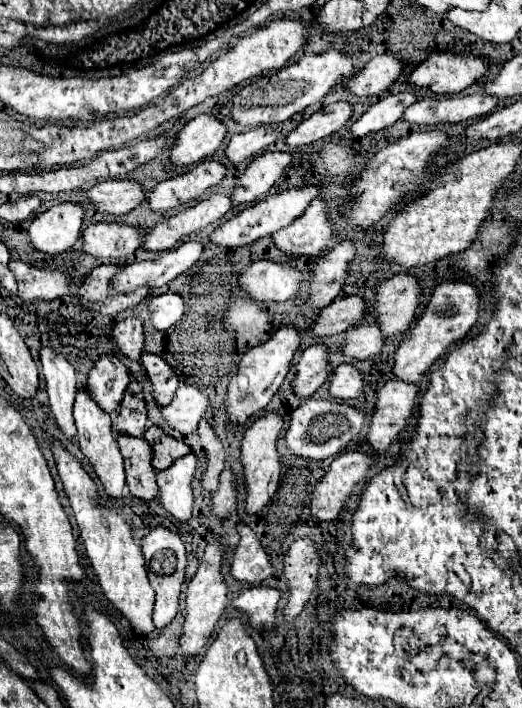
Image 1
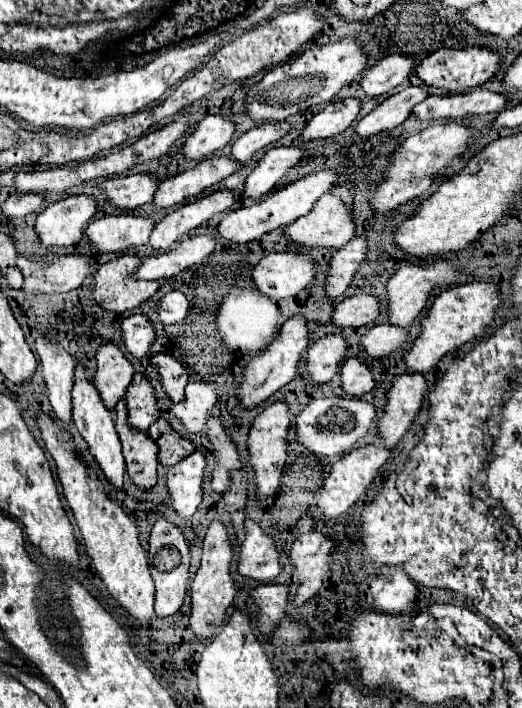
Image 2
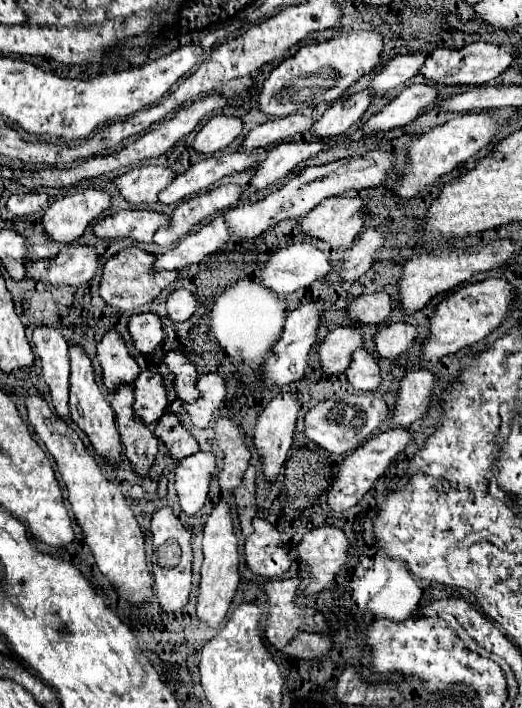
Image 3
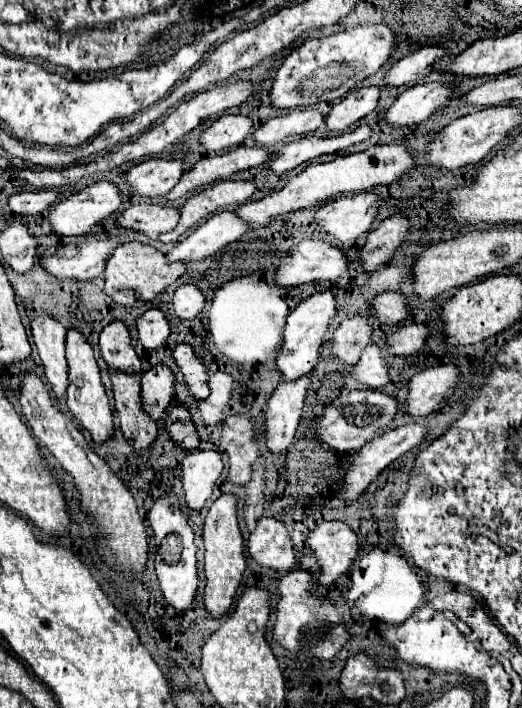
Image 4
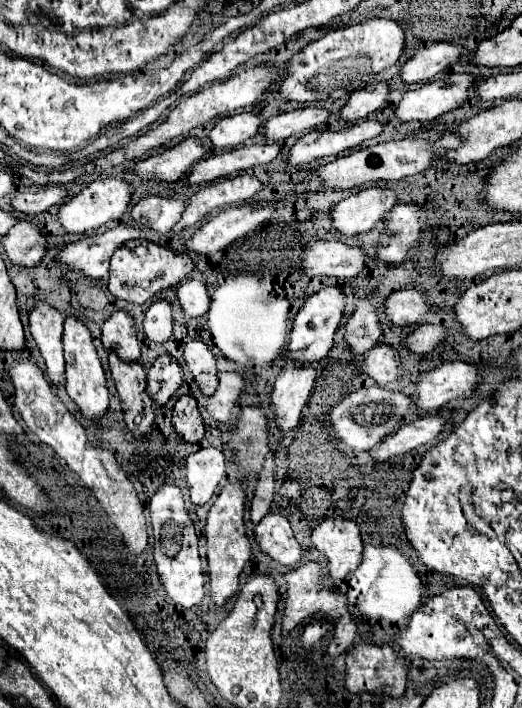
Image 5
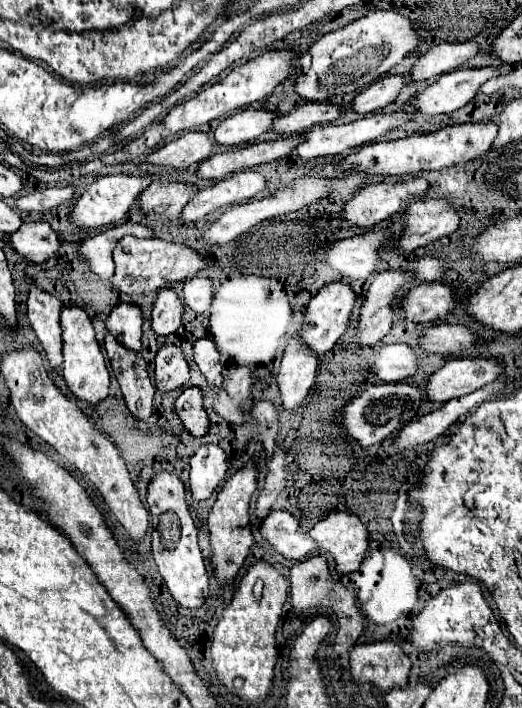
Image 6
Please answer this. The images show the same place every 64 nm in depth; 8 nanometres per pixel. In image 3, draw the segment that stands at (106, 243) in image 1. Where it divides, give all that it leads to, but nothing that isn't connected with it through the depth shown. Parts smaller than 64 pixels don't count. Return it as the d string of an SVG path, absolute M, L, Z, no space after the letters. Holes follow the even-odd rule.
M122 210L118 214L106 216L102 220L98 220L92 226L92 234L98 240L136 240L136 242L152 242L154 232L160 226L166 226L170 222L168 214L160 214L160 212L152 212L152 210Z

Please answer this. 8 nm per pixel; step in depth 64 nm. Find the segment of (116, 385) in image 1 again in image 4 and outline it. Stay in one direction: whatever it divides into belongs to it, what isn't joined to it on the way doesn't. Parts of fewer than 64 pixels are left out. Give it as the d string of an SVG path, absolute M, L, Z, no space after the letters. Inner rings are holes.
M122 322L108 324L100 334L100 356L114 372L140 374L140 358L134 352L130 334Z

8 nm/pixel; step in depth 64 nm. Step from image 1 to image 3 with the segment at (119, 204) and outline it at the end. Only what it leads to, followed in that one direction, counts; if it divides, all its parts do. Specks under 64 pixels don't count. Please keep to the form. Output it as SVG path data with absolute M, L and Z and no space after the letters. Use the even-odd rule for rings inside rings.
M142 166L114 178L114 184L126 202L138 206L138 204L156 202L158 192L164 190L172 180L174 172L170 168Z

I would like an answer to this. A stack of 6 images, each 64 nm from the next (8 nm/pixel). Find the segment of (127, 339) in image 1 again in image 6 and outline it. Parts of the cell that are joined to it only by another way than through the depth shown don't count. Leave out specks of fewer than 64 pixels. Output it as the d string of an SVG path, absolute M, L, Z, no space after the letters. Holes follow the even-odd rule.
M164 288L154 300L152 318L150 318L152 332L160 338L172 336L178 330L178 326L182 324L182 310L184 310L184 306L182 306L178 294L172 288Z

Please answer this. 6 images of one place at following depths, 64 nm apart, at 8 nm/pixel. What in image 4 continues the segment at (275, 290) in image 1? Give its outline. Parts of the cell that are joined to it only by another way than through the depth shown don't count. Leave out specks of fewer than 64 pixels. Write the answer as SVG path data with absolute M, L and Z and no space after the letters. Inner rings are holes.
M304 240L288 250L278 262L274 284L296 288L318 280L336 280L348 270L348 258L342 250L322 240Z

